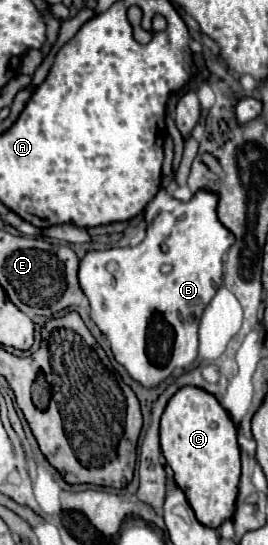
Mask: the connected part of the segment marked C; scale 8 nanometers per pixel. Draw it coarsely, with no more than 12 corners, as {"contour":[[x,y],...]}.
{"contour":[[183,386],[161,450],[201,524],[233,516],[237,428],[213,394]]}

